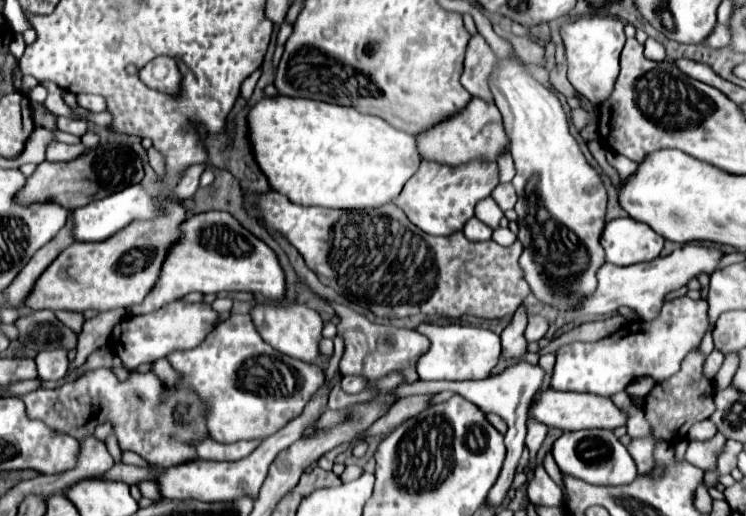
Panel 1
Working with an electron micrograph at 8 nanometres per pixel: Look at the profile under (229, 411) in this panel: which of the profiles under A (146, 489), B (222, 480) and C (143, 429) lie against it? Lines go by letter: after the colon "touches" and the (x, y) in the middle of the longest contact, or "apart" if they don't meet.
A: apart
B: touches (298, 415)
C: touches (192, 392)

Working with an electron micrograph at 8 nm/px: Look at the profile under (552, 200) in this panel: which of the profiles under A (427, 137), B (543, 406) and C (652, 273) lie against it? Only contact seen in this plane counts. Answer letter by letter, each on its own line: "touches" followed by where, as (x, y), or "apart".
A: touches (502, 124)
B: apart
C: touches (592, 293)

